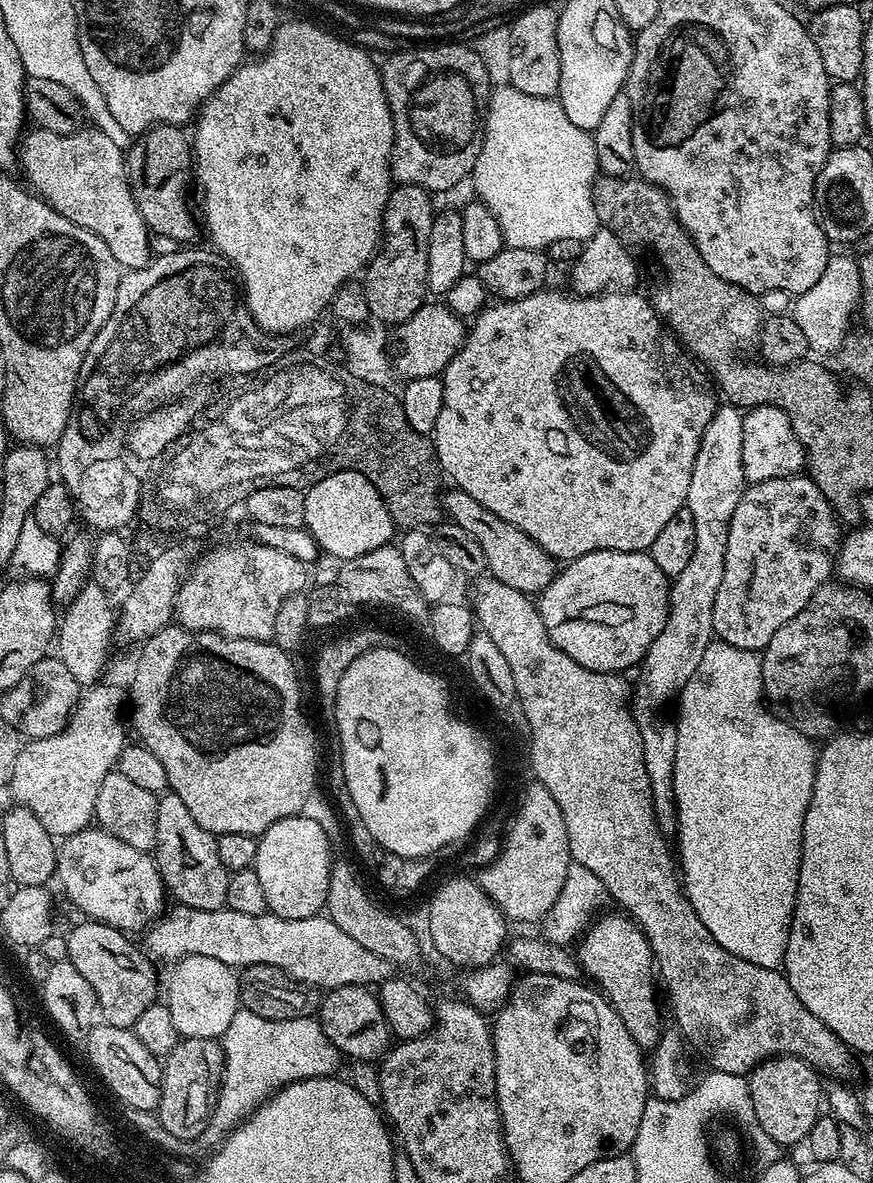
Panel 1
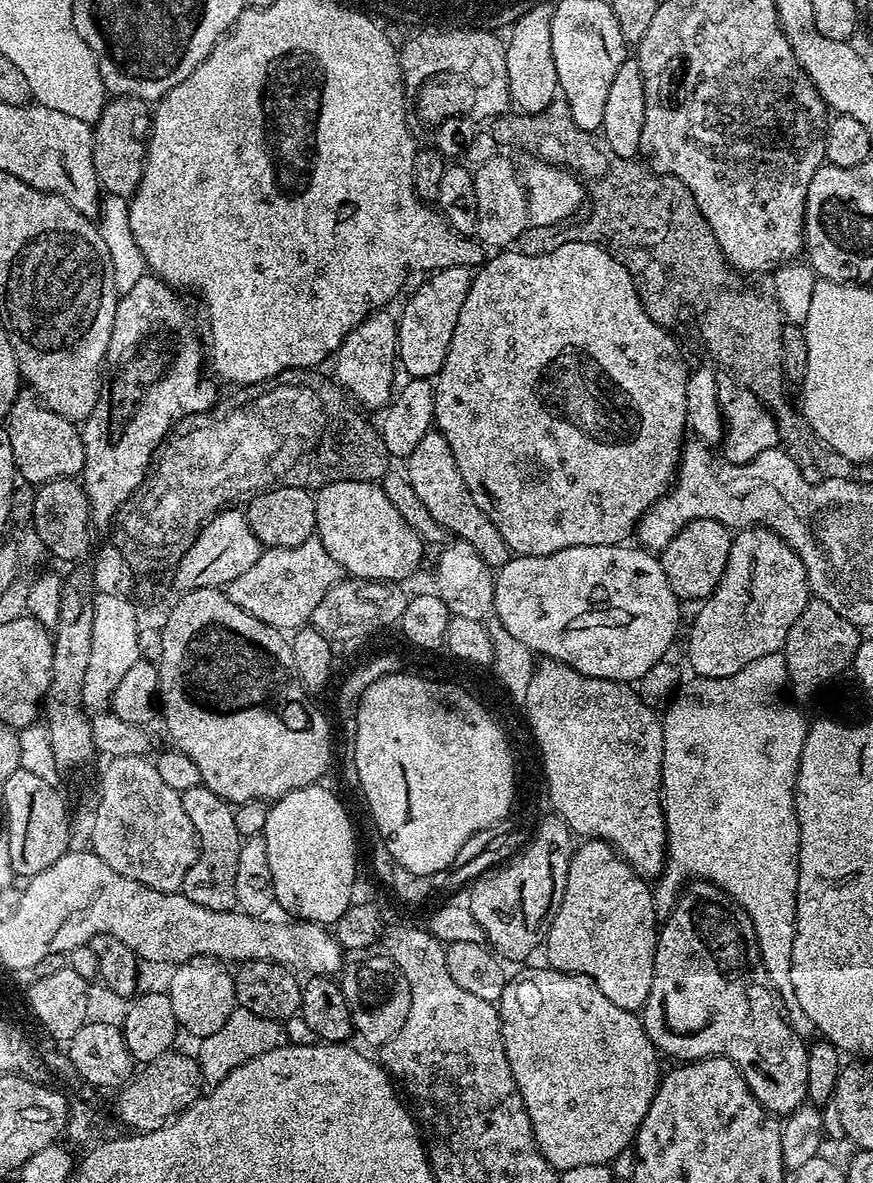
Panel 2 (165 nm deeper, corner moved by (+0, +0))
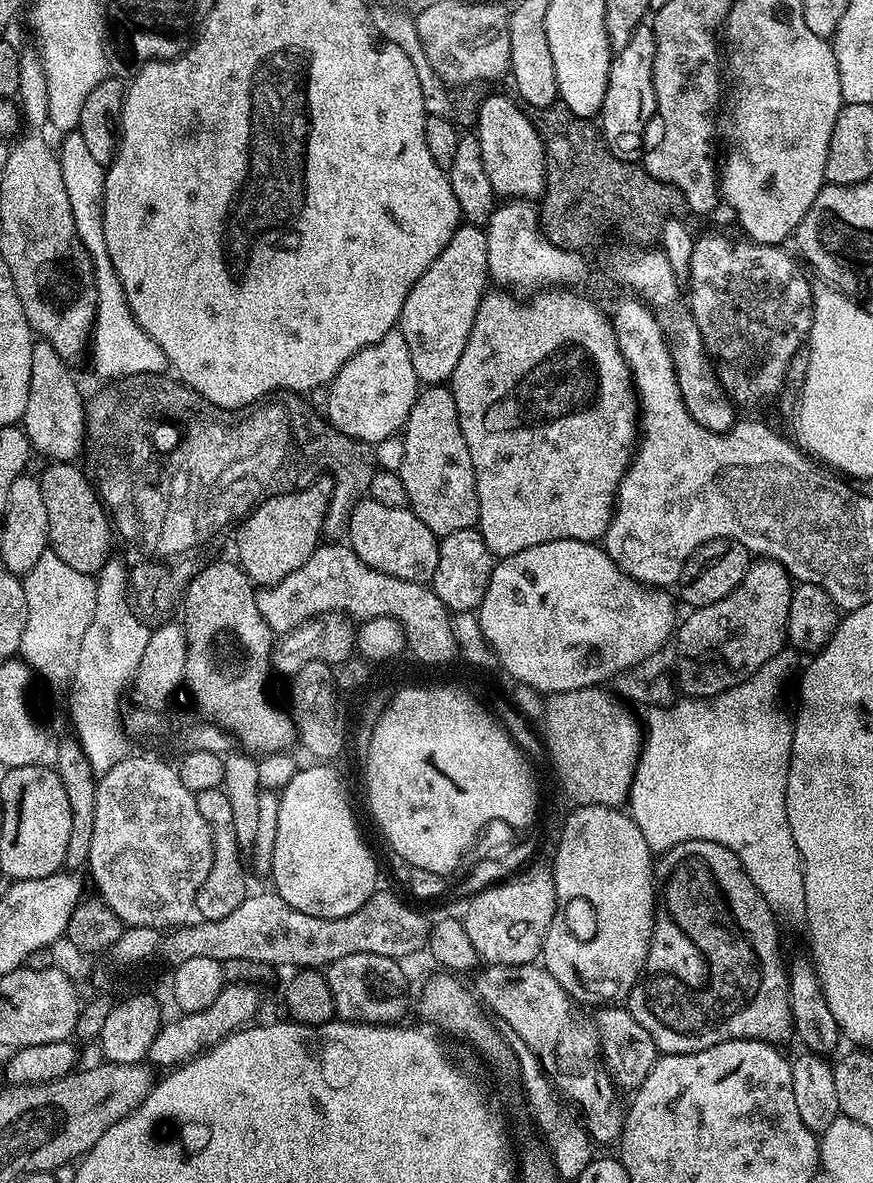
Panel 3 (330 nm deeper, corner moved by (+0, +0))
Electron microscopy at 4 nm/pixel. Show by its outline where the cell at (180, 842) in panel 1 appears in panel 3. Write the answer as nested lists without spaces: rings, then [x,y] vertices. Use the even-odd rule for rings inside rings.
[[[223,787],[197,792],[196,801],[202,818],[206,818],[212,831],[212,865],[210,866],[210,874],[206,874],[206,882],[202,882],[196,895],[194,912],[200,920],[217,920],[218,918],[226,918],[226,914],[230,914],[237,906],[242,906],[242,902],[250,895],[250,887],[248,888],[247,882],[244,881],[246,864],[245,861],[244,864],[240,861],[242,850],[237,846],[234,834],[234,817]]]

